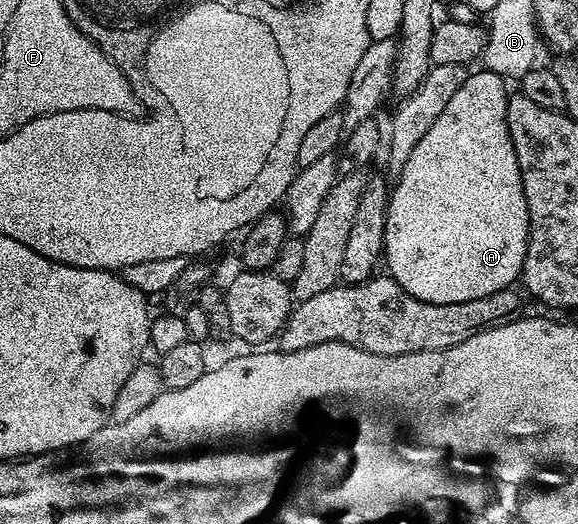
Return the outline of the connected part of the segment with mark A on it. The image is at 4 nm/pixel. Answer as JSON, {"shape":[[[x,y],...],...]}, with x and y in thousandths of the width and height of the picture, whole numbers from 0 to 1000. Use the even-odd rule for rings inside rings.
{"shape":[[[817,137],[808,145],[804,158],[798,158],[791,181],[784,181],[784,189],[777,189],[770,212],[763,212],[763,219],[756,219],[749,242],[742,242],[742,250],[735,250],[728,273],[721,273],[721,281],[715,281],[715,296],[708,296],[708,303],[701,303],[697,324],[687,332],[685,345],[690,347],[685,353],[682,347],[670,378],[670,416],[666,418],[666,448],[659,485],[661,496],[670,496],[668,519],[702,559],[735,578],[756,578],[758,582],[763,578],[811,578],[811,571],[832,571],[839,563],[853,563],[853,555],[886,550],[893,542],[889,536],[900,534],[908,502],[919,420],[908,387],[908,365],[894,296],[888,288],[888,273],[877,240],[879,156],[856,139],[830,137]]]}

